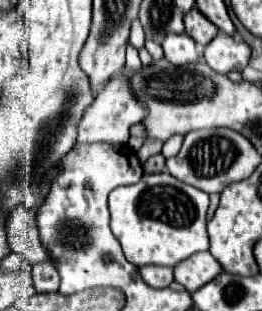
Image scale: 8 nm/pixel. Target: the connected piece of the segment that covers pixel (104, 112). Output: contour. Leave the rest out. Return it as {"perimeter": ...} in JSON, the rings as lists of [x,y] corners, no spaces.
{"perimeter":[[[128,46],[126,50],[126,66],[122,70],[122,74],[114,80],[110,80],[102,92],[96,94],[94,102],[88,106],[86,114],[82,116],[82,120],[78,122],[78,144],[94,144],[94,142],[108,142],[108,144],[126,144],[130,138],[130,126],[144,122],[148,110],[146,106],[142,106],[142,102],[138,102],[138,98],[132,94],[130,90],[130,78],[140,72],[142,64],[138,58],[138,50]]]}

